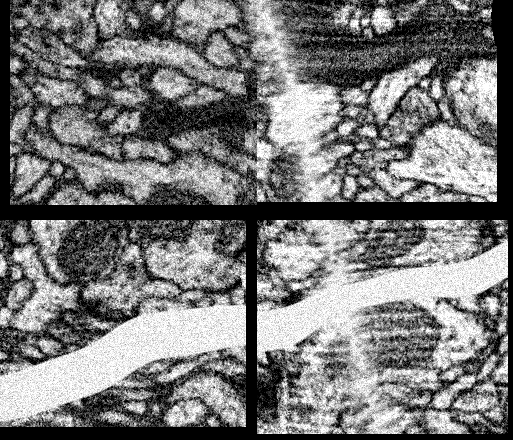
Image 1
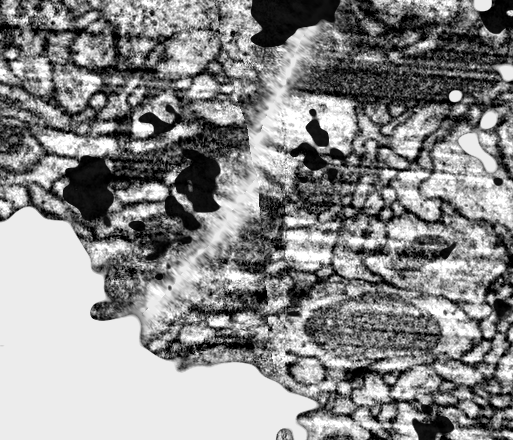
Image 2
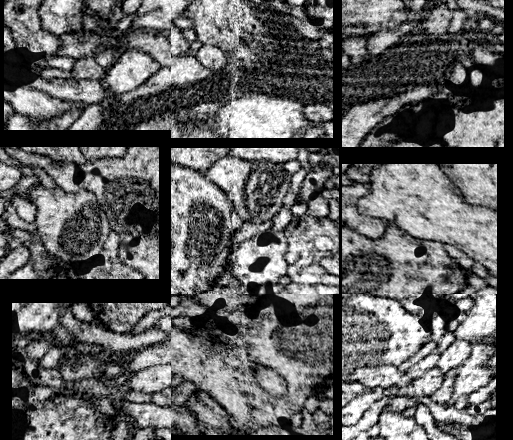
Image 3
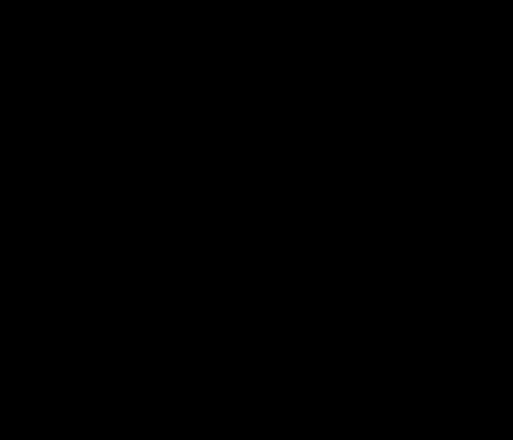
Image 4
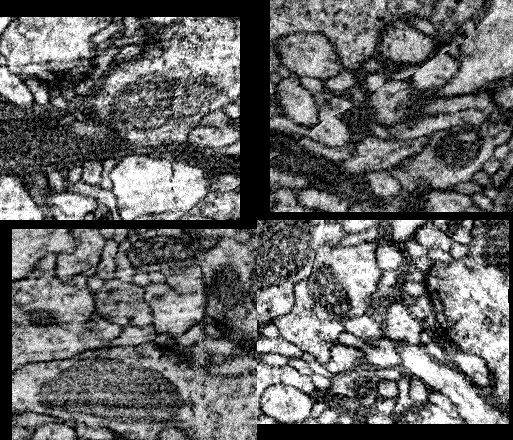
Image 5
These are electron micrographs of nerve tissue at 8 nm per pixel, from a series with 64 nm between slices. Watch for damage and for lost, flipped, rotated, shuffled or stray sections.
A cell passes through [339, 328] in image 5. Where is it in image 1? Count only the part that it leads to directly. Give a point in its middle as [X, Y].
[112, 298]

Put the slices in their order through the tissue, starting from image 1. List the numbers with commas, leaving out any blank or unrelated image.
1, 3, 2, 5

